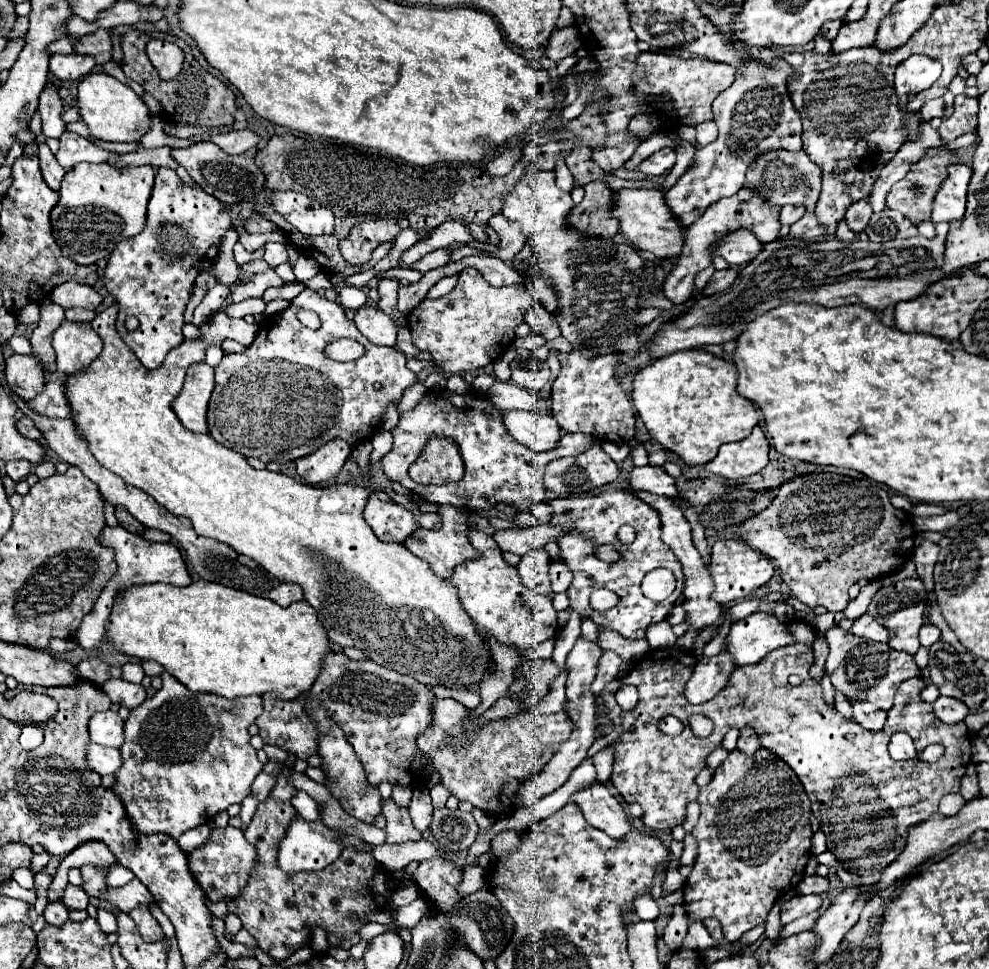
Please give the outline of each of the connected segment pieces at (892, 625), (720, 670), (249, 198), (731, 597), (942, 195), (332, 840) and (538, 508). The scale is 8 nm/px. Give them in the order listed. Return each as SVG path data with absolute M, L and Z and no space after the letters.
M910 577L910 579L902 579L902 581L894 581L892 585L882 587L870 607L868 613L876 619L882 621L882 625L886 625L886 629L890 629L890 641L888 645L894 647L896 651L906 651L906 653L916 653L920 643L918 643L918 629L922 627L922 615L926 611L926 589L922 585L922 581L918 577Z
M724 651L710 659L700 659L694 667L694 673L690 681L686 683L686 699L692 705L700 705L710 701L722 687L726 687L728 677L734 669L734 659L730 655L724 655Z
M202 141L202 143L194 143L194 145L186 147L186 149L174 149L172 155L178 161L178 165L186 167L186 171L190 173L190 177L194 179L196 185L200 185L206 193L214 195L216 199L220 199L226 207L232 207L234 203L254 203L254 199L266 187L266 177L264 177L262 169L258 169L258 165L254 161L256 151L258 149L252 147L246 153L228 155L218 145Z
M728 539L728 541L716 541L712 547L712 563L710 563L710 577L716 585L712 599L718 601L720 605L728 605L732 601L744 599L750 593L754 593L758 587L766 585L772 575L774 575L774 567L770 563L770 559L766 555L762 555L760 551L754 551L752 547L748 547L742 541L736 539Z
M962 163L950 165L948 179L940 185L934 199L934 209L932 209L934 225L942 221L946 223L962 221L962 215L966 211L966 193L968 193L970 177L972 177L972 169L968 165Z
M296 817L288 831L286 837L280 843L280 853L278 853L278 865L282 867L282 871L286 873L298 873L298 871L320 871L326 865L330 865L332 861L338 859L340 851L344 849L344 845L340 845L338 841L340 831L328 829L320 819L314 823L304 821L302 817Z
M538 503L530 509L530 513L536 517L538 523L548 523L550 521L550 515L552 515L552 509L546 505L546 503Z

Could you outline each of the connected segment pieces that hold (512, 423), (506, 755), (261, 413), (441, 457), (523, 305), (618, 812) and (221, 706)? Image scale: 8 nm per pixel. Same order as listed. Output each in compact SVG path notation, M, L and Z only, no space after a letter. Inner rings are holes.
M504 411L502 419L508 433L532 451L540 453L554 449L560 441L560 427L550 415L532 411Z
M436 699L434 701L434 721L418 737L418 747L426 755L430 755L434 769L440 773L440 781L450 789L452 795L456 795L460 801L470 801L476 809L484 811L486 815L494 817L494 821L498 821L498 819L512 815L512 811L522 805L522 801L518 801L518 793L526 785L526 781L538 773L538 767L536 767L538 757L542 757L544 751L548 749L558 749L562 741L570 737L572 727L574 725L570 717L566 717L564 711L554 713L554 715L542 715L538 711L528 711L528 713L518 713L506 719L492 719L480 725L480 717L472 715L472 709L464 707L460 701ZM446 737L450 739L448 745L444 745ZM466 739L470 739L468 745L464 745Z
M304 289L290 303L288 309L274 315L266 315L260 321L258 337L244 353L224 355L224 359L216 367L216 387L212 391L208 407L208 429L210 437L214 437L224 447L238 451L244 457L258 457L264 463L296 461L300 457L314 453L318 447L322 447L326 441L332 441L334 437L344 439L350 447L354 447L356 443L364 443L380 429L380 421L388 405L398 403L404 395L404 389L412 387L414 383L418 383L418 375L406 369L406 357L400 351L396 351L394 347L378 347L370 343L356 329L354 321L350 321L344 315L344 309L336 301L328 301L312 289ZM298 309L316 311L322 323L320 329L312 331L304 327L296 317ZM342 337L360 341L366 347L364 357L350 363L328 359L324 349L332 341ZM376 381L382 385L380 391L374 389Z
M430 439L424 453L410 467L410 477L416 483L442 485L448 481L460 481L464 475L464 463L454 441Z
M470 267L458 275L456 287L446 297L434 301L424 299L422 305L408 315L412 343L420 351L428 351L444 373L476 371L502 357L514 341L514 329L536 303L538 299L526 291L524 283L492 287L474 267Z
M592 783L590 787L578 789L572 795L572 801L582 809L584 819L592 827L602 829L614 839L624 837L632 829L620 801L608 791L604 783Z
M162 673L162 687L154 697L148 697L150 701L144 701L142 705L138 705L136 709L130 711L130 717L126 719L126 731L124 731L124 743L120 747L122 753L122 769L118 769L118 773L114 773L114 785L110 787L110 791L120 797L120 801L124 803L126 815L134 827L134 831L142 833L142 835L156 835L156 833L164 833L172 839L178 839L184 831L194 829L202 823L208 823L216 813L226 811L232 803L242 803L242 799L250 793L250 785L256 779L256 775L262 771L262 763L256 757L256 749L250 745L250 735L248 735L248 725L252 725L256 721L256 717L262 713L262 697L260 695L250 695L250 697L240 697L240 699L224 699L220 695L212 695L212 693L192 693L190 689L186 689L176 677L172 677L170 673Z

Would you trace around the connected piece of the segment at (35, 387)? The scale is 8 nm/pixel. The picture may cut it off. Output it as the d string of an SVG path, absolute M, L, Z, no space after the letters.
M10 355L6 359L6 383L25 401L42 393L48 379L50 373L34 355Z

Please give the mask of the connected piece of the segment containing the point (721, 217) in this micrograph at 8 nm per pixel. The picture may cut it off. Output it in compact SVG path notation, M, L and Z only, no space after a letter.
M740 189L736 195L732 197L724 197L718 199L716 203L712 203L700 217L696 223L690 225L690 231L686 231L686 245L682 249L682 255L676 261L674 271L668 273L666 281L664 281L664 295L672 301L672 303L684 303L692 291L694 291L694 275L702 269L706 269L712 259L708 255L708 245L718 241L720 237L724 237L730 231L738 231L738 229L750 229L762 243L774 241L778 237L780 231L780 223L778 223L778 211L780 207L770 207L766 205L766 201L750 191L750 189Z

